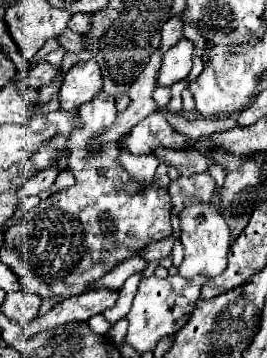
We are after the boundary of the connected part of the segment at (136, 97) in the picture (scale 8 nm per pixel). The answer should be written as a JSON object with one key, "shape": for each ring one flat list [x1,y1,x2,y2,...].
{"shape":[[156,51,146,69,138,75,138,79,132,83,130,91,128,91,128,97,130,97,130,105,124,113,120,113,116,117,116,121,102,129,102,135,98,135,98,139,92,143,92,147,96,147,98,143,108,143,108,141,116,141,126,135,126,131,130,131,130,127,134,127,134,123,140,123,146,115,154,113,156,111,156,101,152,99,152,91,156,87,156,75,158,75,158,69,160,69,160,61,162,61,162,55,160,51]]}

